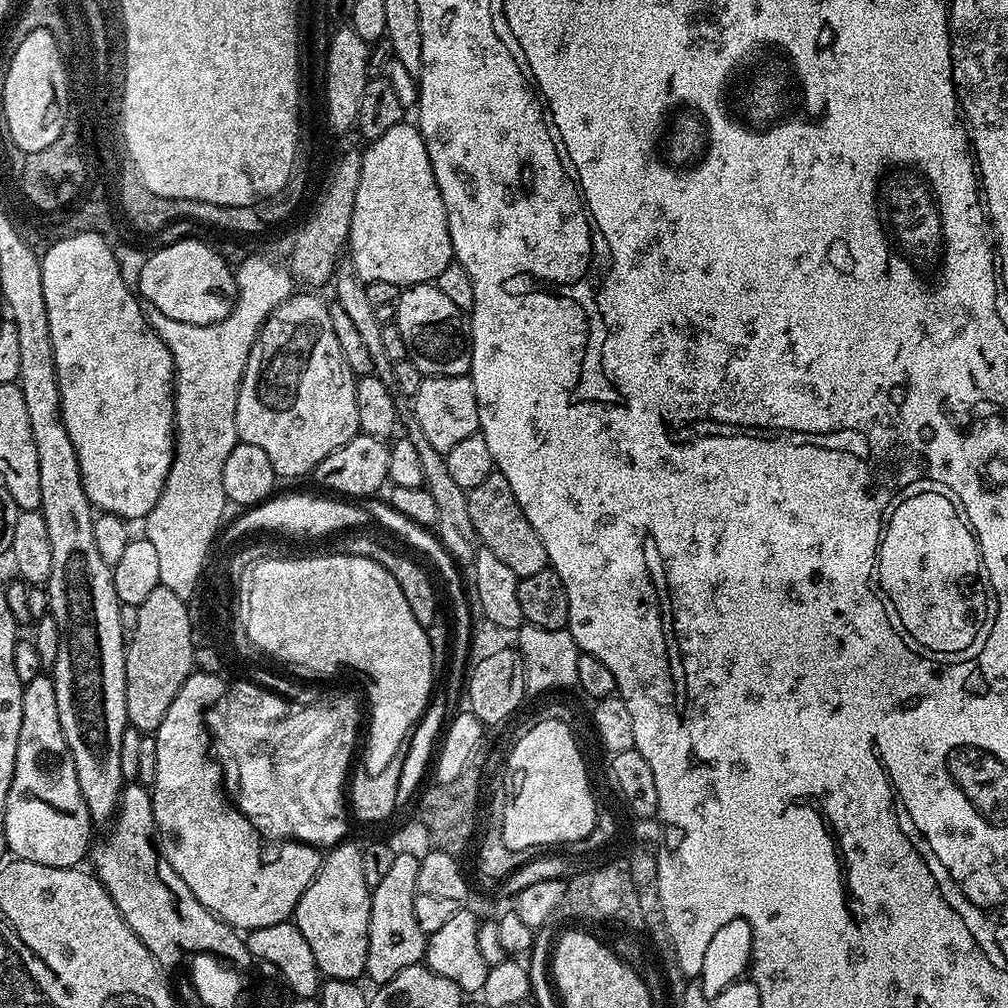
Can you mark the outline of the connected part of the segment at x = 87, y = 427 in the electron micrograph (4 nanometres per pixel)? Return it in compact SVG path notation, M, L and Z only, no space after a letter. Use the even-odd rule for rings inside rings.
M99 231L85 232L74 242L59 240L43 253L40 269L42 270L42 294L46 294L46 314L50 318L50 338L54 346L54 362L56 363L56 377L60 387L60 415L64 418L64 425L70 434L70 442L74 442L74 450L78 458L78 466L82 474L82 486L86 490L86 498L93 509L109 512L129 522L143 521L148 511L156 505L164 489L168 471L172 465L174 451L174 369L172 355L158 338L158 334L148 324L144 312L140 308L137 293L122 278L118 270L118 262L112 253L112 244L100 237Z

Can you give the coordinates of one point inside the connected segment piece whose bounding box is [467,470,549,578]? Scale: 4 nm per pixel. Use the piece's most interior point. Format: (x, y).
(501, 525)

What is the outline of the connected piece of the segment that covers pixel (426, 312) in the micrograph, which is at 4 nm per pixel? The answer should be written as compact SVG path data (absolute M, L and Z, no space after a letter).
M435 283L413 284L405 287L394 305L396 319L394 325L402 336L405 348L408 351L407 359L418 366L424 376L466 376L472 370L472 333L465 313L460 311L442 290L438 290Z

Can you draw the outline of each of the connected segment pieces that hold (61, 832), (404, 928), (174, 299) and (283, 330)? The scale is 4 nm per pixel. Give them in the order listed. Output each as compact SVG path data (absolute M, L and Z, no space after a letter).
M48 674L37 676L24 686L22 730L18 730L14 778L6 794L2 826L6 830L7 851L18 860L75 868L90 852L87 804L78 786L66 734L62 734L62 722L58 722L56 687Z
M398 853L382 882L372 889L370 926L368 927L368 953L366 954L366 976L379 986L390 982L394 974L402 974L406 966L414 966L424 959L426 934L418 926L414 914L414 894L418 886L420 857Z
M176 240L145 259L138 292L143 299L154 302L166 318L174 318L174 322L213 324L232 313L236 302L236 277L210 245L200 240Z
M293 294L268 315L248 355L236 399L237 437L243 443L261 448L266 458L270 458L277 477L307 477L322 458L334 454L338 446L346 446L360 432L358 402L354 399L357 379L356 373L346 366L346 358L342 358L342 346L338 346L328 304L316 296Z

